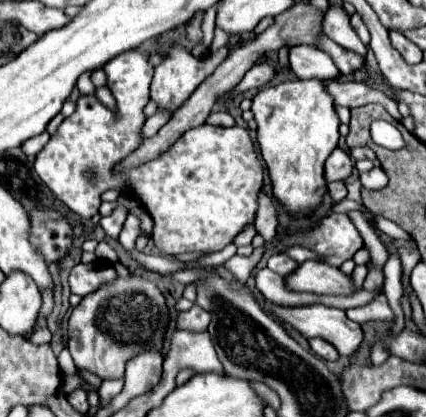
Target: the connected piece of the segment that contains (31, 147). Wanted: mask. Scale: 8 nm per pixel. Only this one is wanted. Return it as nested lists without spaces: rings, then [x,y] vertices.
[[[45,131],[45,133],[37,135],[37,137],[27,139],[27,141],[21,145],[21,149],[23,149],[25,155],[37,155],[37,153],[43,149],[43,145],[45,145],[47,141],[49,141],[49,133]]]

